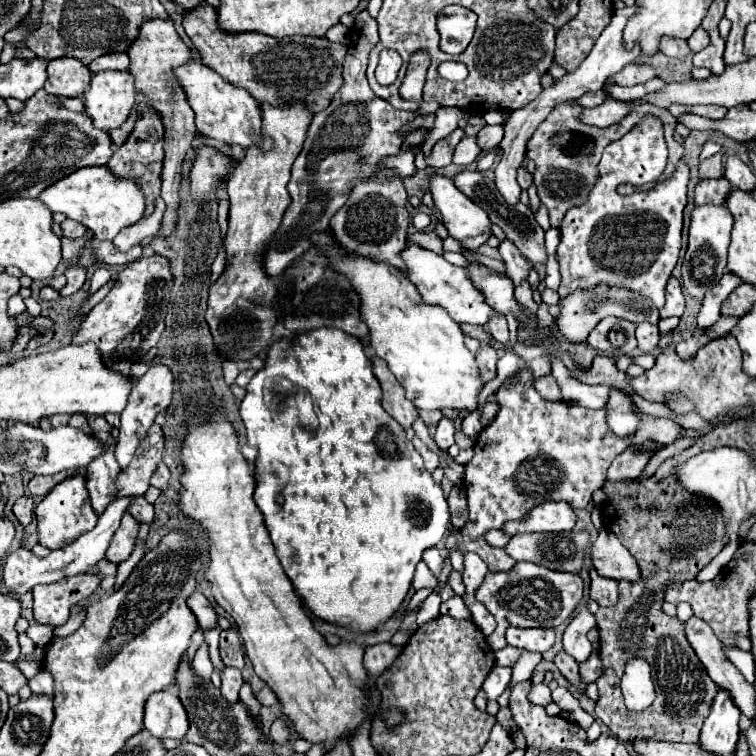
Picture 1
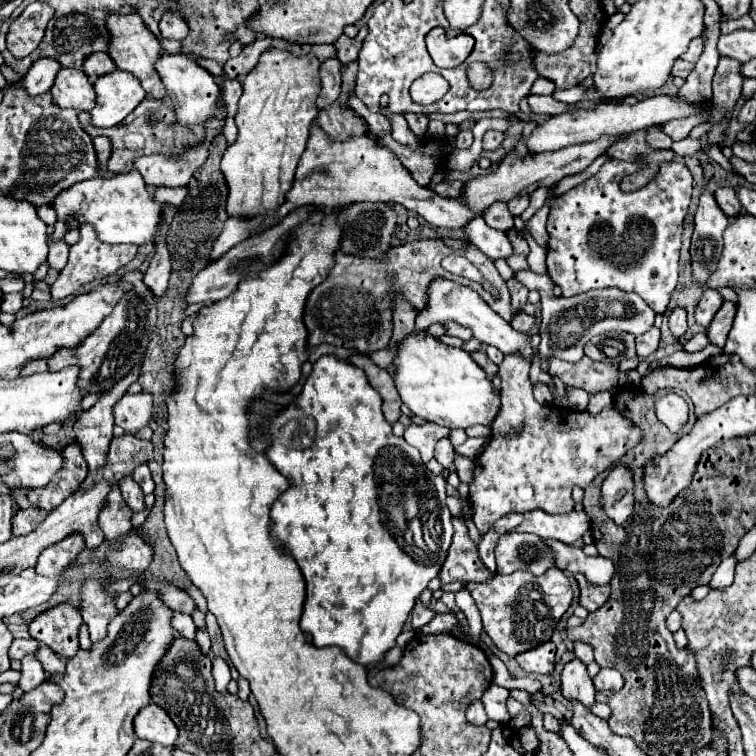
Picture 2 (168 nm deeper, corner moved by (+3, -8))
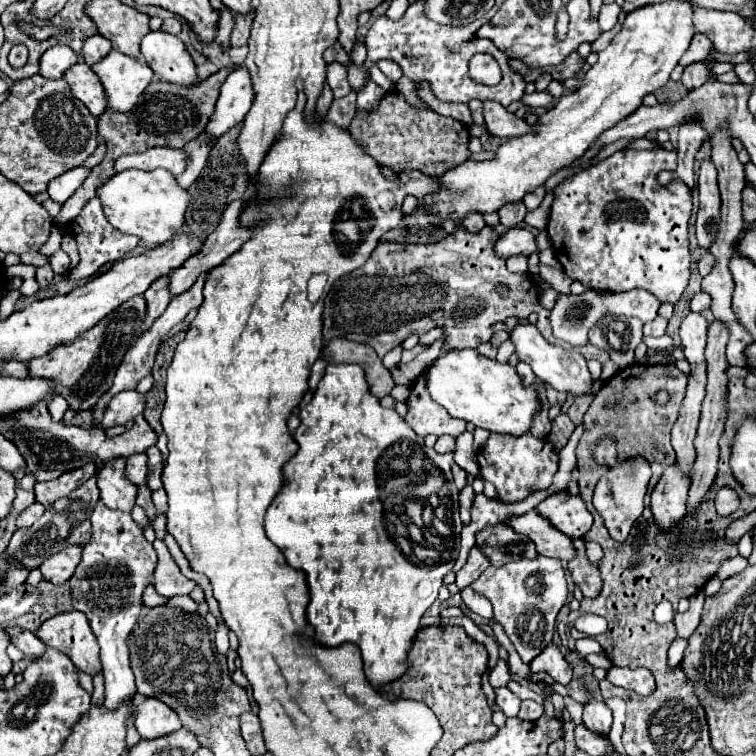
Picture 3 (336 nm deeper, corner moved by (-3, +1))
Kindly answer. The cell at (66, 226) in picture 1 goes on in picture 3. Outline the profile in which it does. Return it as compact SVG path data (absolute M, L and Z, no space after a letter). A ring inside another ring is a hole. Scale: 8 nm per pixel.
M59 250L53 258L51 258L51 268L53 268L53 272L57 274L57 276L63 276L63 274L67 274L69 272L69 256L63 252L63 250Z

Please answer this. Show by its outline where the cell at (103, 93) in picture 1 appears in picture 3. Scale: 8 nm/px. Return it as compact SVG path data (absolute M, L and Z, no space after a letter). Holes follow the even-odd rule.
M111 50L103 60L93 64L93 70L105 86L109 108L117 112L133 108L153 76L153 70L145 62L133 60L119 50Z

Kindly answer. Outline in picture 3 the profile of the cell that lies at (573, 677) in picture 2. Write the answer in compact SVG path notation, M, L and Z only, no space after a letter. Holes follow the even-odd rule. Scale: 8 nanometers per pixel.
M589 698L585 704L585 712L583 712L583 724L591 732L607 736L611 730L611 724L613 724L611 710L607 708L607 704Z

